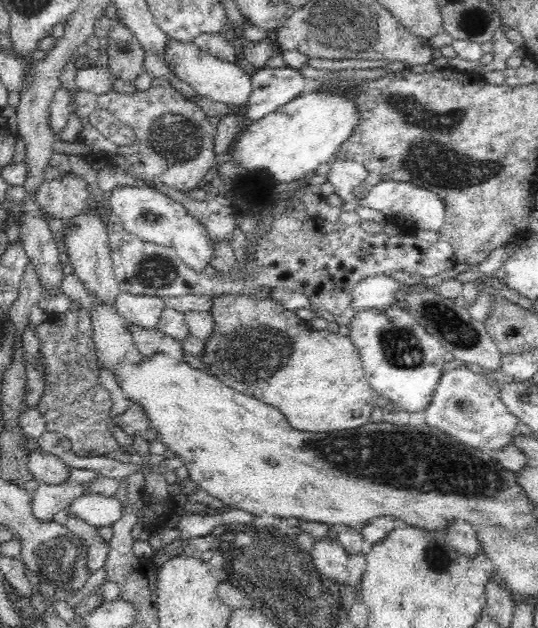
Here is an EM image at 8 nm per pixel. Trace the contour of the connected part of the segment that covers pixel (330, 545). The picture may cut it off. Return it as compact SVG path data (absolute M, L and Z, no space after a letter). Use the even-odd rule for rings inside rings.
M325 536L323 540L315 541L311 556L315 569L325 580L339 585L349 583L350 574L347 569L349 556L337 539Z

